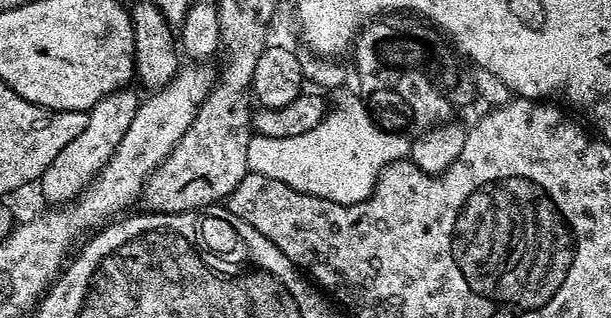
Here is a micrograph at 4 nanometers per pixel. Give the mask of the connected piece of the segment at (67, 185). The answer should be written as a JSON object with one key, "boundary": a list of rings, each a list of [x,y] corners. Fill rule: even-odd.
{"boundary":[[[122,87],[99,99],[99,103],[95,103],[93,108],[88,110],[87,127],[83,127],[83,131],[79,131],[79,135],[75,135],[75,139],[71,139],[71,143],[67,143],[67,147],[63,147],[63,151],[59,151],[55,159],[51,159],[51,167],[47,167],[47,171],[43,171],[39,179],[41,193],[49,203],[54,206],[71,203],[109,161],[115,147],[119,147],[119,139],[127,135],[131,119],[135,119],[139,97],[131,90],[132,88]]]}

